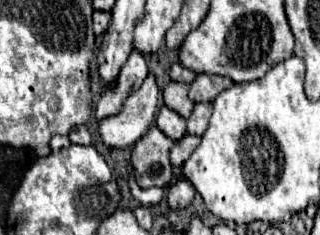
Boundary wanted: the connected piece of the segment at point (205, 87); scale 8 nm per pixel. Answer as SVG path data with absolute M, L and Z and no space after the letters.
M197 74L189 84L189 98L193 102L213 102L219 92L227 88L229 80L215 74Z

